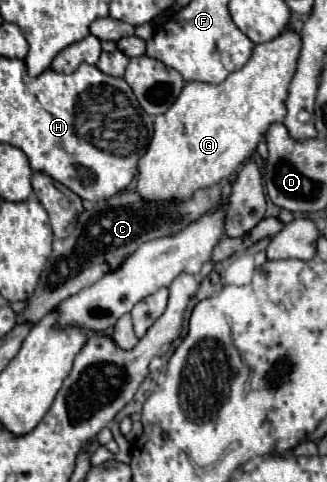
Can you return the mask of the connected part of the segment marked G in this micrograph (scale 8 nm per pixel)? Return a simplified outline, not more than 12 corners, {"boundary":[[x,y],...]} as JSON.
{"boundary":[[301,36],[187,82],[139,160],[145,200],[227,180],[285,120]]}

